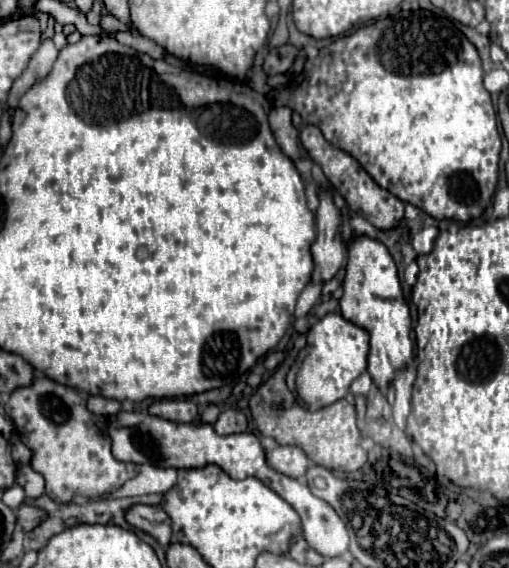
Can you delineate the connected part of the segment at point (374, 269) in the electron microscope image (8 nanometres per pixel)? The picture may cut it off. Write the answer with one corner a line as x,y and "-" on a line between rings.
359,235
347,245
347,265
343,277
343,297
339,299
341,313
347,321
363,327
371,335
369,351
369,375
379,389
385,389
397,369
413,363
413,343
411,343
411,315
403,299
401,281
397,267
387,247
367,235

